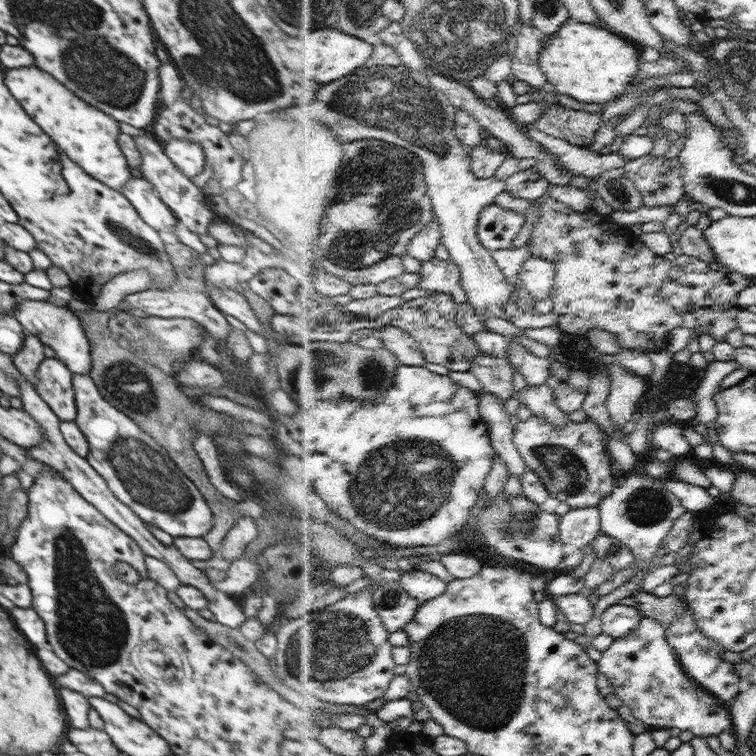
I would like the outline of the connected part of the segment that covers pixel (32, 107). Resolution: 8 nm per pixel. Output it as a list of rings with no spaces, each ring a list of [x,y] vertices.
[[[34,65],[5,69],[5,84],[28,116],[55,142],[58,152],[70,157],[84,172],[117,191],[137,173],[129,166],[120,148],[118,121],[78,99],[72,90],[64,88],[64,84],[48,72]]]

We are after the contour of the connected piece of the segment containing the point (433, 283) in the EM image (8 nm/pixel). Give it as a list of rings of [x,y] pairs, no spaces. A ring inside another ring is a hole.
[[[434,257],[422,264],[420,274],[423,281],[419,288],[429,289],[440,293],[466,295],[462,284],[462,271],[460,266],[452,260],[442,260]]]

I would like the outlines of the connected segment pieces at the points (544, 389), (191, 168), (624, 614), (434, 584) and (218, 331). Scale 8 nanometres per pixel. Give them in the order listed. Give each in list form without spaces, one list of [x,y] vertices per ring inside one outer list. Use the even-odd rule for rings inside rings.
[[[548,383],[542,386],[528,385],[516,397],[520,402],[526,404],[534,414],[546,416],[552,424],[566,426],[572,422],[571,414],[560,408],[555,388]]]
[[[172,139],[163,145],[165,153],[188,178],[191,179],[203,172],[206,160],[200,143],[186,139]]]
[[[615,603],[602,614],[602,628],[604,633],[615,639],[631,635],[645,619],[645,614],[634,606]]]
[[[422,570],[405,572],[401,580],[404,589],[408,589],[408,592],[423,602],[434,600],[434,598],[446,594],[448,586],[450,586],[440,576],[434,576],[430,572],[422,572]]]
[[[150,288],[147,291],[142,291],[126,296],[126,299],[132,305],[131,308],[140,308],[146,311],[151,316],[164,318],[192,318],[197,323],[201,324],[205,330],[211,333],[212,336],[225,340],[230,334],[231,325],[226,321],[224,314],[221,313],[210,300],[210,297],[201,292],[188,292],[177,289],[159,290]]]

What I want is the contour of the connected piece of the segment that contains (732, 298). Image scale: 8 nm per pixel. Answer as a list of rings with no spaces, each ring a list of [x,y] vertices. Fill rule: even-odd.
[[[684,252],[673,262],[672,280],[663,284],[664,294],[670,296],[670,302],[676,306],[676,310],[685,318],[685,326],[697,328],[705,334],[711,334],[718,339],[724,339],[730,332],[740,328],[739,313],[745,308],[740,306],[740,293],[744,288],[753,285],[753,278],[744,276],[744,273],[733,271],[718,260],[704,260],[698,256]]]

